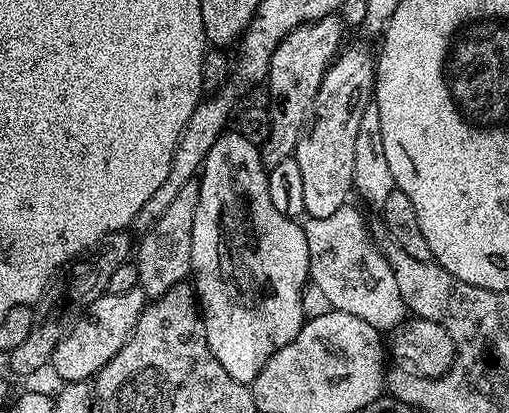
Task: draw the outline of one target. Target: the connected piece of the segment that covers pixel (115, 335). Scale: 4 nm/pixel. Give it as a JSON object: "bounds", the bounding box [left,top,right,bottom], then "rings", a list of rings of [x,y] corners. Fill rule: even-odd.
{"bounds":[49,288,148,383],"rings":[[[138,288],[129,292],[102,294],[97,300],[93,300],[93,304],[86,306],[75,321],[70,323],[65,337],[55,345],[55,351],[49,363],[50,369],[55,369],[56,376],[63,378],[64,383],[86,382],[94,379],[95,375],[99,373],[99,369],[109,360],[113,360],[113,356],[117,356],[117,352],[123,347],[125,340],[129,340],[133,328],[137,328],[137,320],[141,320],[141,312],[147,306],[148,301],[147,293]]]}

